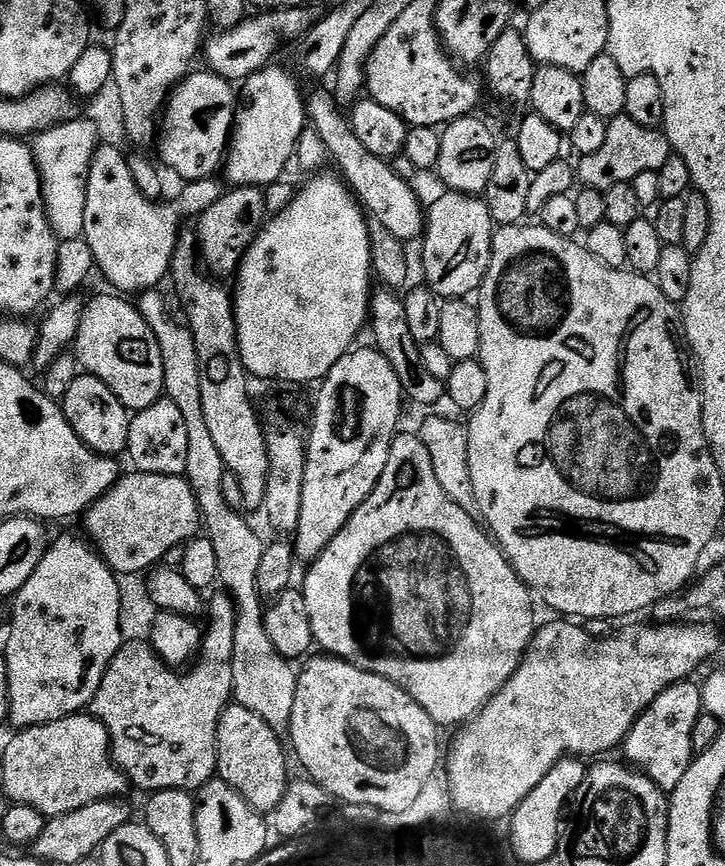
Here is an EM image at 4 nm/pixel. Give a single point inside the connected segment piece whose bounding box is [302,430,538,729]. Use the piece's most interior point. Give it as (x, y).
(411, 589)

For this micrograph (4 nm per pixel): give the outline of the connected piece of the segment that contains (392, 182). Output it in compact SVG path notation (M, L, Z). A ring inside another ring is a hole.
M308 92L306 96L306 116L311 127L325 143L331 163L336 163L335 171L339 173L345 184L351 188L362 208L369 217L382 222L396 240L408 242L421 235L426 223L426 208L416 197L413 185L403 180L392 168L391 163L366 150L362 142L352 133L352 126L347 115L342 113L341 105L337 104L335 95L328 92Z

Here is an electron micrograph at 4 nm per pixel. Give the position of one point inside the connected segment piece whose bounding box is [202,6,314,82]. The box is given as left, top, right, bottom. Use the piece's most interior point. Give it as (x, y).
(236, 53)

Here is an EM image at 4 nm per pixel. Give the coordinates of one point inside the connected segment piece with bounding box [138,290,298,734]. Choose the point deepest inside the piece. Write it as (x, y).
(262, 680)

